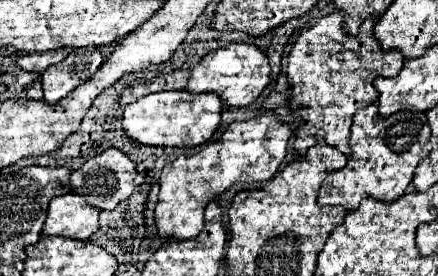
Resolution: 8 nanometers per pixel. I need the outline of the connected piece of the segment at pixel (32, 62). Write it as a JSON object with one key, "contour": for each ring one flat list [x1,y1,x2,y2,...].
{"contour":[[44,52,42,56,38,54,26,54,26,56,18,56,16,64,26,70,26,72,36,72,36,74,42,74,50,64,56,64,60,60,66,58,68,52]]}

